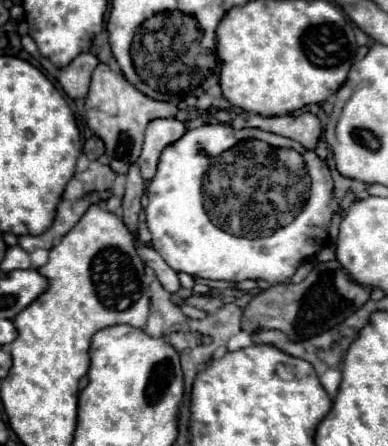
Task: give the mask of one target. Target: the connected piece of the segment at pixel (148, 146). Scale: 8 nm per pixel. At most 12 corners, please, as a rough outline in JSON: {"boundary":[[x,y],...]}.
{"boundary":[[154,119],[146,129],[138,167],[150,183],[160,153],[184,135],[178,119]]}

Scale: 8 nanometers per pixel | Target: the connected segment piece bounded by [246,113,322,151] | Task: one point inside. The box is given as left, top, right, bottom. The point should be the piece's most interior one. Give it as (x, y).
(305, 128)

